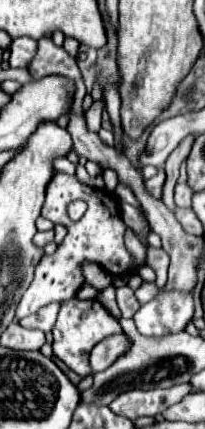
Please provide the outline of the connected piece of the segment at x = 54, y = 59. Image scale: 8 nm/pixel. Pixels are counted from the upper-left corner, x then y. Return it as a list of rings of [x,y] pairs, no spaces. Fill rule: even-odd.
[[[40,38],[38,40],[38,50],[36,56],[32,58],[32,62],[28,64],[28,72],[32,78],[40,78],[46,74],[66,74],[72,76],[76,80],[76,102],[78,106],[82,106],[82,100],[86,96],[86,88],[80,76],[80,70],[76,66],[76,60],[70,58],[64,48],[58,48],[50,38]]]

